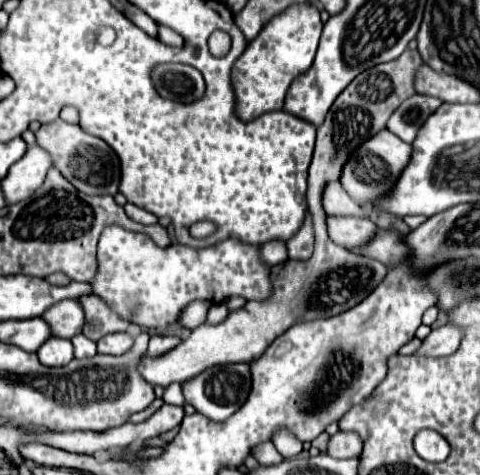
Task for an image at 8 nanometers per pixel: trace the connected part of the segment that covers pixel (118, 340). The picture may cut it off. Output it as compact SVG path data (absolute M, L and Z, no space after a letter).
M126 332L110 334L110 336L104 336L102 340L98 340L98 352L100 354L120 356L120 354L126 354L132 346L134 346L134 338Z

